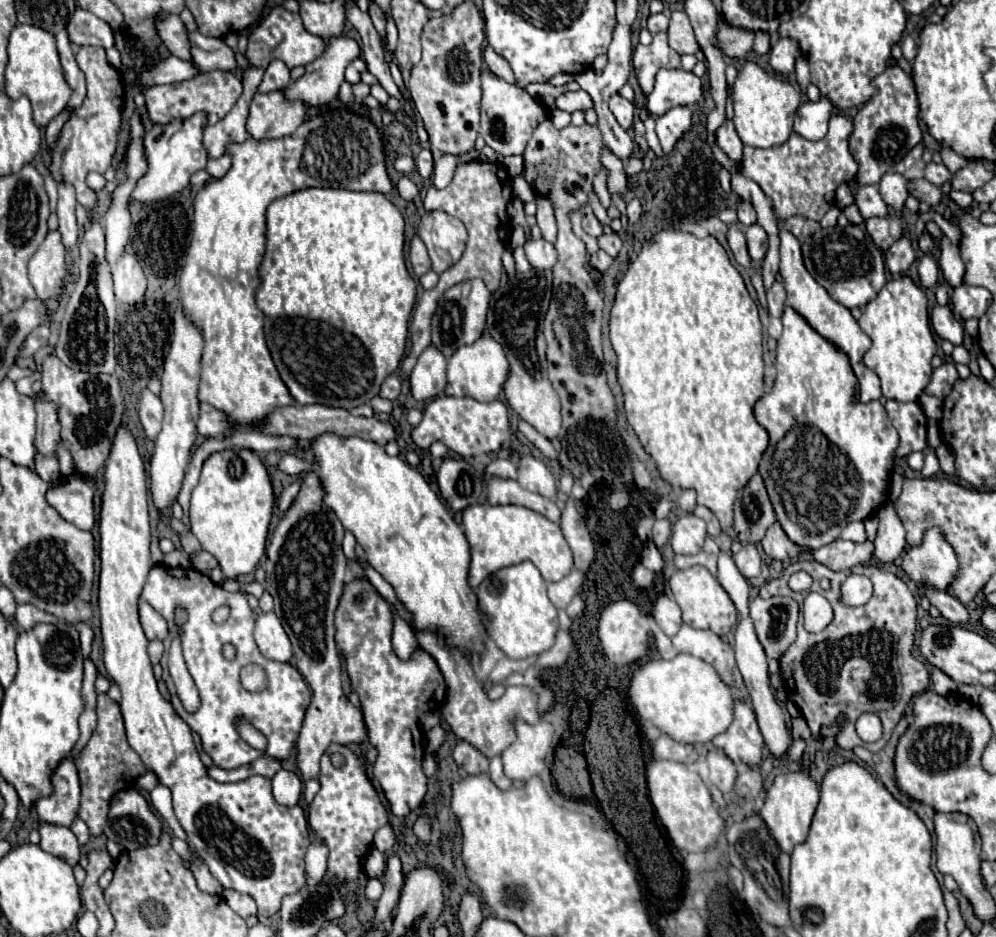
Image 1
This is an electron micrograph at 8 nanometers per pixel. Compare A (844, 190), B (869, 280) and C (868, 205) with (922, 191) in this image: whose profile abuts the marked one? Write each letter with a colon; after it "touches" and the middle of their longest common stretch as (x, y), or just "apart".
A: apart
B: apart
C: apart

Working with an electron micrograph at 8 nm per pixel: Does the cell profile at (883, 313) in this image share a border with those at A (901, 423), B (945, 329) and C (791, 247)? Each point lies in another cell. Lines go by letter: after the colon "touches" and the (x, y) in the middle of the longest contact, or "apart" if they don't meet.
A: touches (902, 400)
B: touches (930, 322)
C: touches (865, 353)

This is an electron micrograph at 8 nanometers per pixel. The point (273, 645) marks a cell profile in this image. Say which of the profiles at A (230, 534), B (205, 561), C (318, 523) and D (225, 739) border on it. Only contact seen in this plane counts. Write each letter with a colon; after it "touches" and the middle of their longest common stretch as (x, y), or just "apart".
A: apart
B: apart
C: touches (285, 632)
D: touches (259, 649)

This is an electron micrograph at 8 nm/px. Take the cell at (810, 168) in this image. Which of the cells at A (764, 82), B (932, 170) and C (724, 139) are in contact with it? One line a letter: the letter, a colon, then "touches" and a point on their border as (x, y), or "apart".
A: touches (770, 146)
B: apart
C: touches (742, 155)

